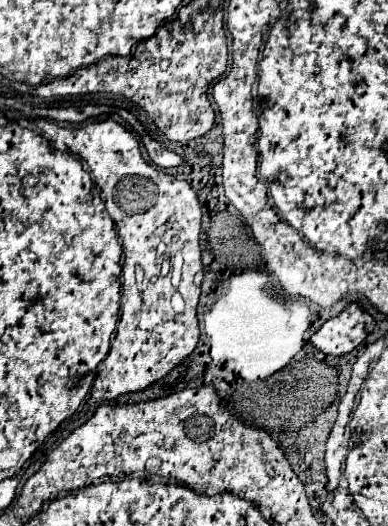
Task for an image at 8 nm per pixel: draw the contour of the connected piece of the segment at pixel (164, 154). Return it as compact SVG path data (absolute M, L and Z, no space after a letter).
M145 134L141 141L148 151L148 154L150 154L152 162L154 162L156 166L160 166L160 168L180 166L180 164L184 162L178 154L174 154L174 152L170 152L170 150L166 150L166 148L162 148L162 146L160 146L160 144L148 134Z

